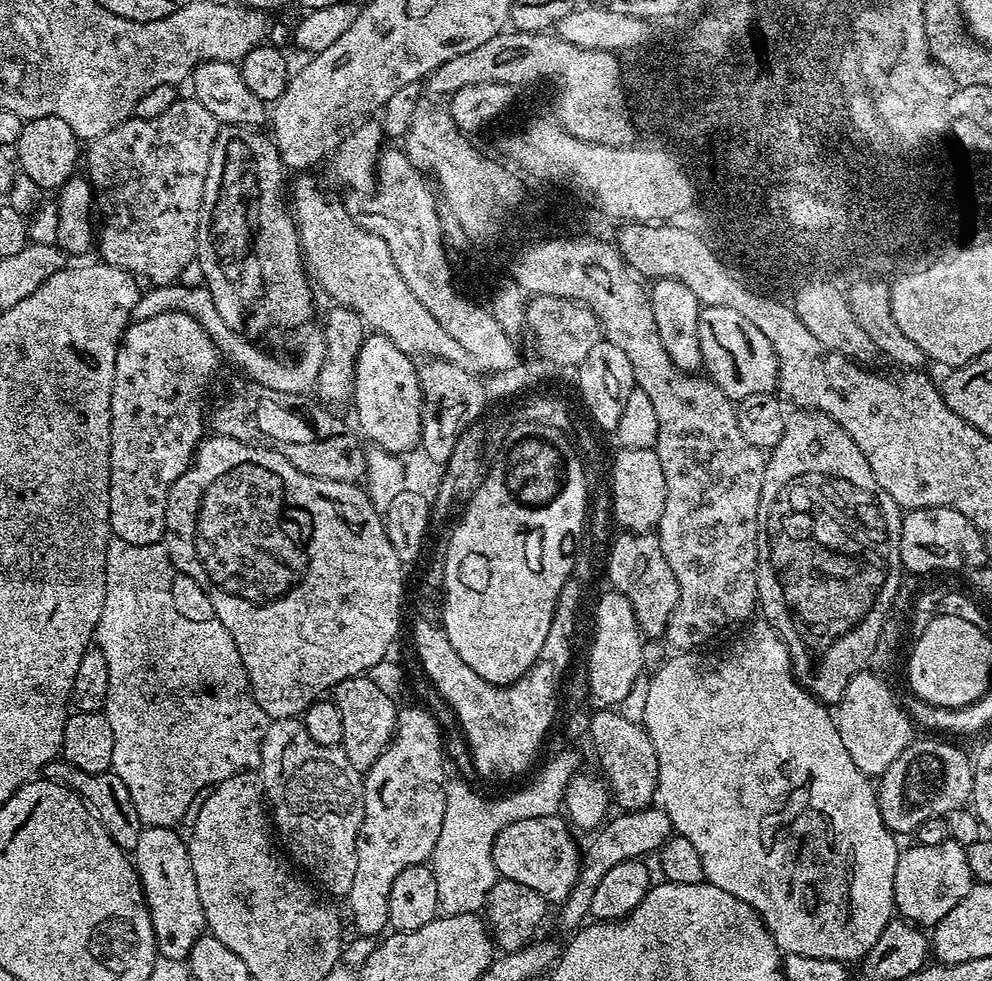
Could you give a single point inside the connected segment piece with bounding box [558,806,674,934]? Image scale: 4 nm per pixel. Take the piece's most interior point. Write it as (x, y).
(629, 836)

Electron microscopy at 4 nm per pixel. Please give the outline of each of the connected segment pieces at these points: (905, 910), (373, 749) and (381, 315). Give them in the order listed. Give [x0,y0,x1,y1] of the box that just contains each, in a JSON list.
[[894,839,974,926],[334,674,397,774],[294,174,466,361]]

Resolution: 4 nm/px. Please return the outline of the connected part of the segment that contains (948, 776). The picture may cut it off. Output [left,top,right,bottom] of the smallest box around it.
[875,739,972,834]

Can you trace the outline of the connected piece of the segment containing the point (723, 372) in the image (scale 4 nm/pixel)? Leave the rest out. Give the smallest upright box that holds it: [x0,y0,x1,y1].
[698,304,778,402]

